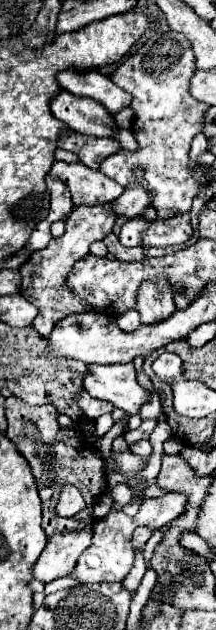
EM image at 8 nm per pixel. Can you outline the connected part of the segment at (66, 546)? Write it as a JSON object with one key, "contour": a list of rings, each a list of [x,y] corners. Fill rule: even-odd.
{"contour":[[[85,525],[81,531],[69,531],[69,533],[55,533],[49,537],[47,547],[39,555],[33,575],[35,579],[41,579],[43,583],[53,581],[57,577],[69,575],[81,553],[91,545],[93,537],[93,525]],[[55,561],[55,563],[49,563]]]}

